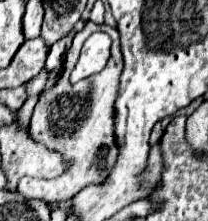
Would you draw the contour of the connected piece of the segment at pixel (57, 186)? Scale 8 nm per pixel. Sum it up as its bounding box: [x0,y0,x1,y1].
[18,21,122,203]

